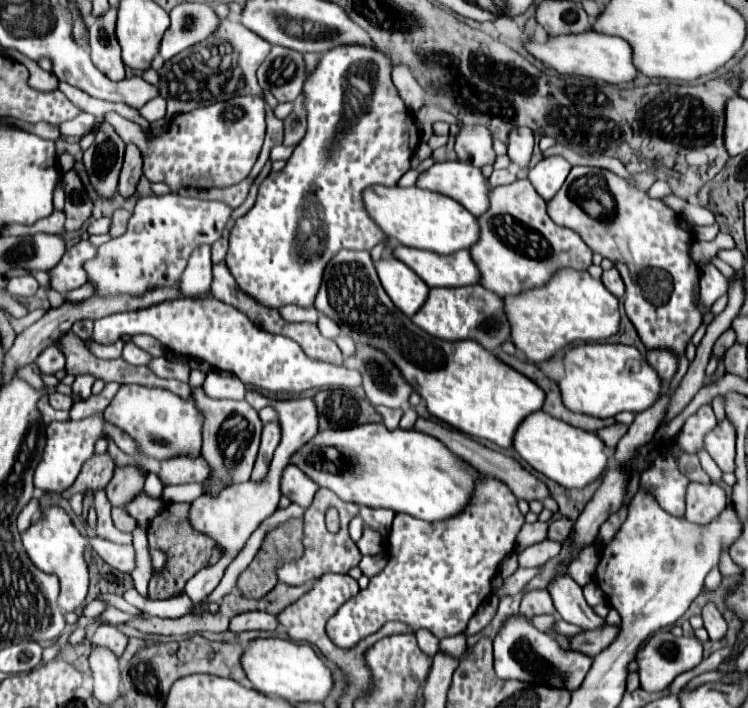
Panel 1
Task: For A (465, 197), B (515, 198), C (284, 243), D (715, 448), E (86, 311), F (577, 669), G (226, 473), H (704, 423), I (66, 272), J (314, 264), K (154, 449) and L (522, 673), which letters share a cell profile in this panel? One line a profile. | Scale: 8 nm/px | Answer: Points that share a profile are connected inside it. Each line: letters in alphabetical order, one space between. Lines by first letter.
A
B
C J
D
E
F L
G
H
I
K

